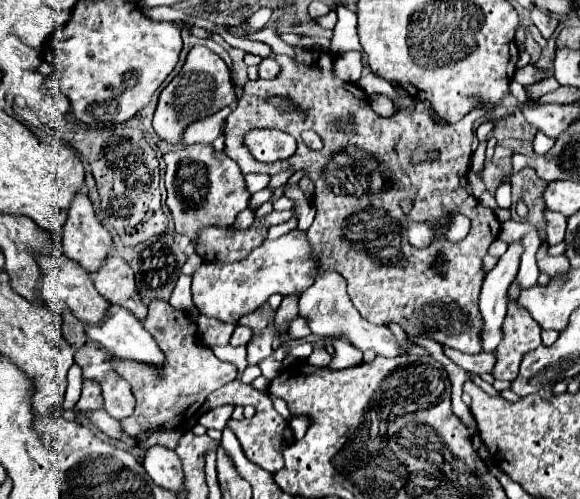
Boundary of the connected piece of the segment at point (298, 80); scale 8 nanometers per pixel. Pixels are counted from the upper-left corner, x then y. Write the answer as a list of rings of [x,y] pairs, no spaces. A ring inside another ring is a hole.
[[[293,46],[293,48],[295,48],[295,58],[289,58],[287,54],[275,54],[275,56],[273,56],[273,58],[277,58],[277,62],[279,62],[279,66],[281,66],[281,72],[279,72],[273,80],[263,80],[261,84],[245,84],[245,88],[243,88],[243,90],[245,90],[245,92],[243,92],[243,98],[239,100],[237,108],[231,112],[231,116],[227,118],[227,124],[225,124],[225,150],[223,150],[223,152],[225,152],[229,158],[233,158],[233,160],[239,164],[241,172],[245,172],[245,174],[249,174],[249,172],[265,172],[265,174],[273,176],[273,174],[279,174],[281,170],[293,170],[293,172],[303,172],[303,176],[311,178],[311,182],[315,184],[313,206],[315,206],[317,214],[315,214],[315,220],[313,220],[313,224],[309,226],[309,230],[307,230],[305,234],[307,234],[307,242],[311,244],[311,258],[313,258],[313,264],[315,264],[315,268],[319,268],[321,272],[325,272],[325,270],[337,270],[337,272],[347,280],[351,302],[355,304],[355,308],[359,310],[361,316],[365,316],[369,322],[381,324],[381,326],[387,326],[387,324],[391,324],[391,322],[397,322],[409,336],[431,338],[431,340],[439,342],[441,346],[455,348],[455,350],[465,352],[465,354],[477,354],[477,352],[481,352],[481,340],[479,340],[479,336],[481,336],[481,314],[479,314],[479,306],[477,306],[479,290],[481,290],[481,284],[483,284],[483,278],[485,278],[485,274],[483,274],[483,262],[481,262],[481,260],[483,260],[483,256],[487,254],[491,242],[493,242],[493,240],[497,238],[497,234],[499,234],[499,220],[497,220],[497,216],[493,214],[493,210],[483,208],[483,206],[467,192],[467,170],[469,170],[471,152],[473,152],[473,150],[471,150],[473,120],[479,116],[479,110],[469,112],[461,122],[451,124],[451,126],[447,126],[447,128],[441,128],[441,126],[437,126],[435,122],[431,122],[431,116],[429,116],[431,104],[429,104],[429,102],[415,102],[415,110],[413,110],[413,112],[395,112],[395,114],[389,116],[389,118],[381,118],[381,116],[377,116],[377,114],[371,110],[369,98],[367,98],[367,94],[365,94],[359,86],[355,86],[355,84],[351,84],[351,82],[341,82],[341,78],[337,78],[337,76],[333,74],[333,60],[335,60],[335,56],[333,56],[331,52],[315,50],[315,48],[305,48],[305,46]],[[277,94],[279,94],[279,96],[289,96],[299,108],[293,110],[293,112],[279,112],[279,110],[273,108],[271,104],[265,104],[265,98],[267,98],[267,96],[277,96]],[[251,128],[279,128],[279,130],[283,130],[283,132],[295,136],[295,138],[297,138],[297,152],[295,152],[291,158],[281,160],[281,162],[273,162],[273,164],[261,164],[261,162],[253,160],[253,156],[243,148],[243,134],[245,134],[247,130],[251,130]],[[303,130],[315,130],[315,132],[321,136],[323,148],[321,148],[319,152],[313,152],[311,148],[307,148],[307,146],[303,144],[303,140],[301,140],[301,132],[303,132]],[[427,136],[433,136],[433,148],[439,150],[441,156],[439,156],[439,160],[433,162],[433,164],[413,164],[413,162],[409,160],[409,150],[415,148],[417,144],[419,144],[419,146],[421,146],[421,144],[427,144]],[[405,198],[413,198],[413,206],[411,206],[411,212],[409,212],[409,214],[405,214],[405,212],[401,210],[401,200],[405,200]],[[447,212],[465,214],[465,216],[471,220],[471,230],[469,230],[469,234],[467,234],[461,242],[455,242],[455,244],[453,244],[453,242],[447,240],[443,234],[439,234],[439,238],[435,238],[433,244],[429,244],[429,246],[425,246],[425,248],[415,248],[415,246],[409,244],[409,240],[407,240],[407,226],[409,226],[409,222],[425,222],[425,224],[429,224],[429,226],[437,226],[437,222],[445,220]]]

